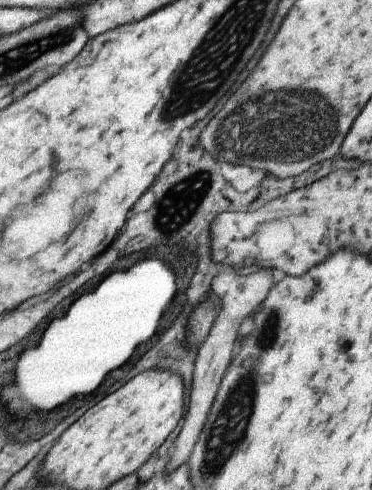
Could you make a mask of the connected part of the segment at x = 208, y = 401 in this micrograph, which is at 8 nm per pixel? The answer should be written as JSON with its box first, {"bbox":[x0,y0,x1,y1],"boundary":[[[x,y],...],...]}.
{"bbox":[165,265,273,474],"boundary":[[[222,265],[220,272],[212,278],[212,291],[220,298],[220,310],[218,310],[218,316],[212,324],[211,332],[208,332],[208,336],[202,340],[199,354],[196,356],[194,376],[192,376],[192,386],[190,386],[190,398],[188,398],[188,410],[184,416],[182,430],[173,444],[174,448],[170,460],[165,465],[166,470],[168,470],[166,474],[172,474],[176,468],[180,468],[192,456],[194,446],[199,440],[208,414],[212,409],[212,404],[216,399],[220,382],[222,382],[236,352],[238,330],[246,318],[253,316],[258,306],[262,304],[262,300],[268,296],[273,284],[272,268],[263,267],[258,272],[240,276],[231,267]]]}

